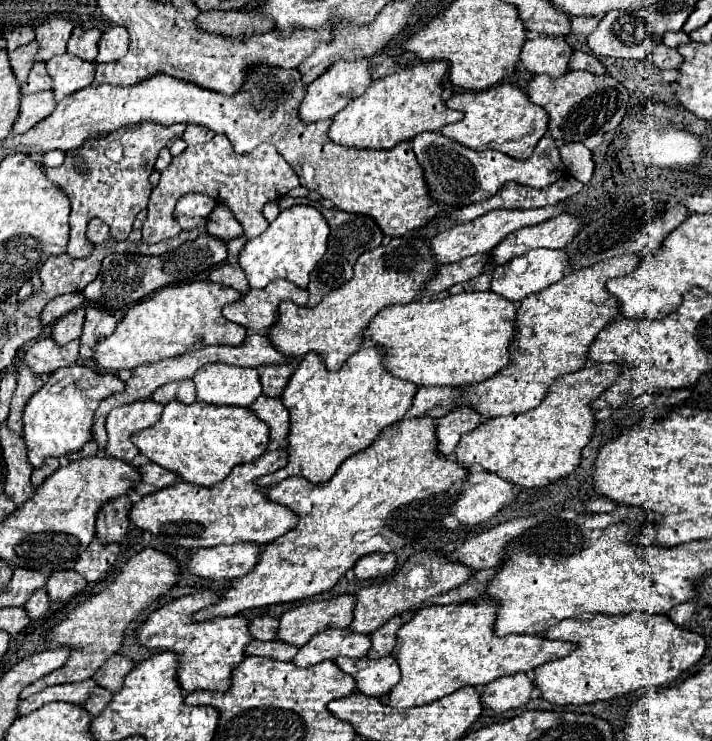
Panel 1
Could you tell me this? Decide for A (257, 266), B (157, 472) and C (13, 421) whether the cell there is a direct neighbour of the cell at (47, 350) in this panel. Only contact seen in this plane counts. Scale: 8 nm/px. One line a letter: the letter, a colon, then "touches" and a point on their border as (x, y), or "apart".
A: apart
B: apart
C: touches (31, 370)

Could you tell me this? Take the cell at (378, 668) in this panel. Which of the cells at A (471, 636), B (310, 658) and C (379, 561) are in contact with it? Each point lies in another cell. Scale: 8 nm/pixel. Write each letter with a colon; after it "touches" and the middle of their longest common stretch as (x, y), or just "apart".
A: touches (400, 673)
B: touches (351, 657)
C: apart

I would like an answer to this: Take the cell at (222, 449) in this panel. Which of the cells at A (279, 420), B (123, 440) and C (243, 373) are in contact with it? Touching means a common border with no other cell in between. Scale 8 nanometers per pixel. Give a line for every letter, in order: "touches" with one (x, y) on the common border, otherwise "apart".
A: touches (262, 420)
B: touches (145, 428)
C: touches (222, 404)

